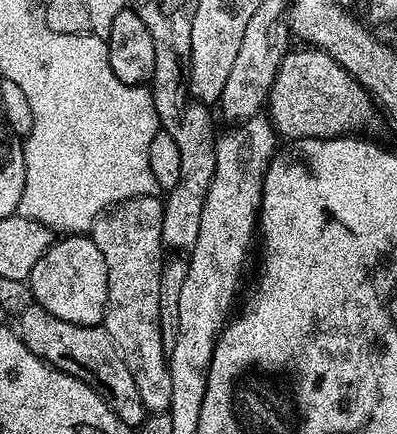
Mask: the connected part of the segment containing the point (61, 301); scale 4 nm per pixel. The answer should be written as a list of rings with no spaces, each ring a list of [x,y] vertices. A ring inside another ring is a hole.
[[[73,233],[68,237],[61,237],[54,242],[51,249],[47,249],[47,253],[43,253],[43,257],[39,257],[39,261],[35,261],[35,269],[31,269],[27,280],[27,287],[33,290],[31,296],[32,302],[37,303],[43,309],[47,309],[47,313],[51,313],[55,317],[59,317],[59,321],[71,321],[75,325],[83,325],[84,327],[96,327],[104,320],[105,306],[107,305],[107,261],[103,257],[103,253],[99,253],[99,249],[93,244],[92,238],[86,237],[81,233]]]

